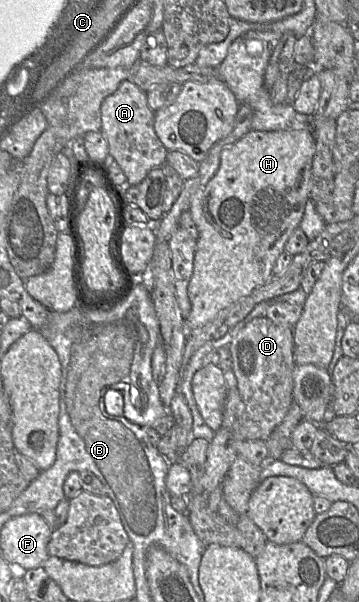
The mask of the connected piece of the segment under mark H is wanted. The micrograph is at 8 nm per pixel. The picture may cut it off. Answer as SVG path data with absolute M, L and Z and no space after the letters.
M310 127L298 130L250 130L221 151L220 165L209 182L191 197L189 212L199 232L193 273L188 284L191 311L185 319L187 332L204 326L224 309L266 284L272 268L284 252L292 232L299 227L310 199L312 162L316 141Z

